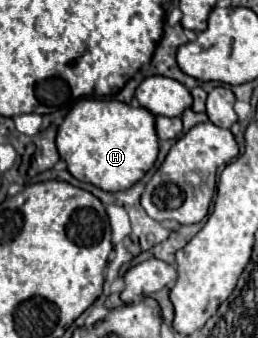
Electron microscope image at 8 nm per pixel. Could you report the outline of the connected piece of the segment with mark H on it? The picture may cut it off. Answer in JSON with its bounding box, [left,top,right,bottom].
[56,98,158,192]

